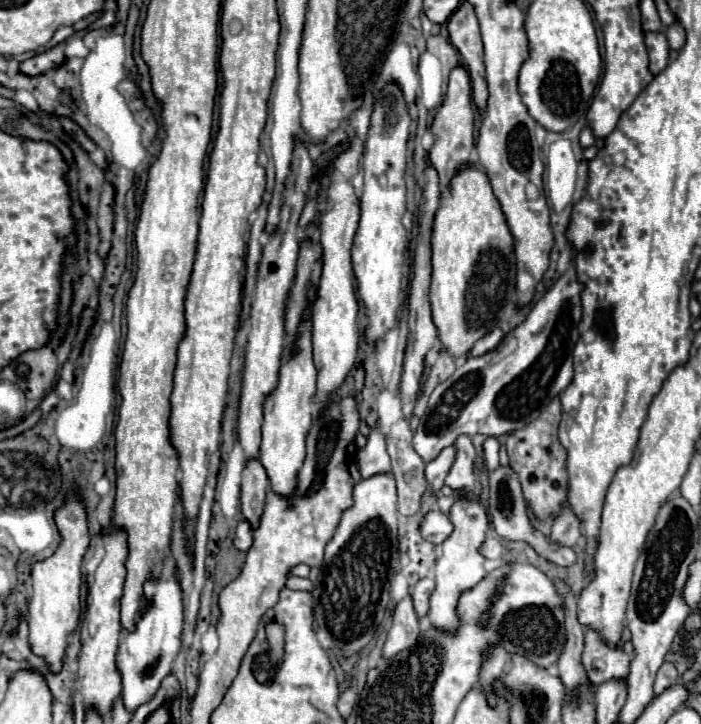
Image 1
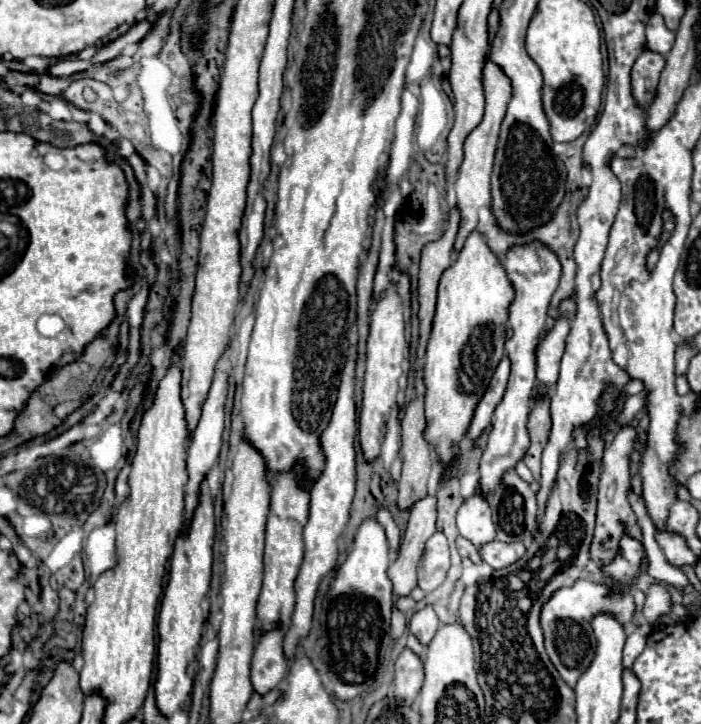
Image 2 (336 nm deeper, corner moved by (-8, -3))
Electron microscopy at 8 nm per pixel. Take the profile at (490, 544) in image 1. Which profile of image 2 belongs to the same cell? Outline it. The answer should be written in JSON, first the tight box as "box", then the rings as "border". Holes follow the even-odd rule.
{"box":[478,541,526,569],"border":[[[502,541],[484,543],[478,549],[482,561],[492,565],[494,569],[502,569],[506,565],[512,565],[514,561],[518,561],[524,555],[524,551],[526,551],[524,543],[502,543]]]}

